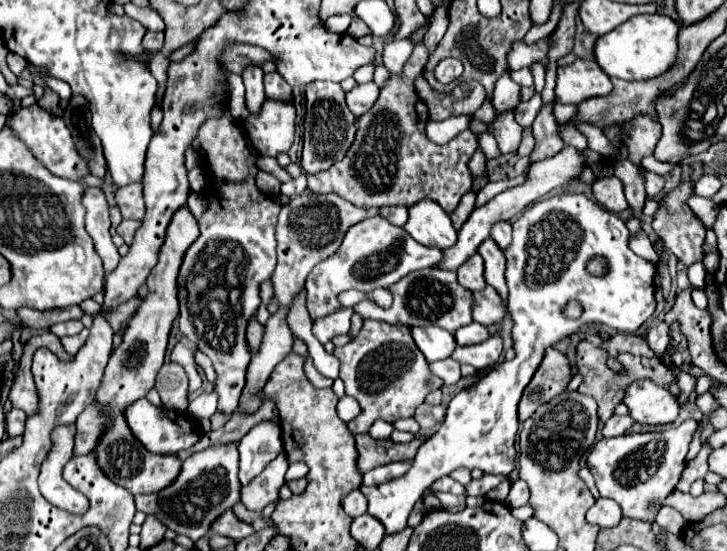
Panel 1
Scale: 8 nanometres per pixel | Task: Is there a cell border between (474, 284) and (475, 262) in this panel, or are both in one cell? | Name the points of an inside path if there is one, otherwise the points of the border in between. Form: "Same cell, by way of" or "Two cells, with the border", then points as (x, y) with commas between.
Same cell, by way of (471, 274)

